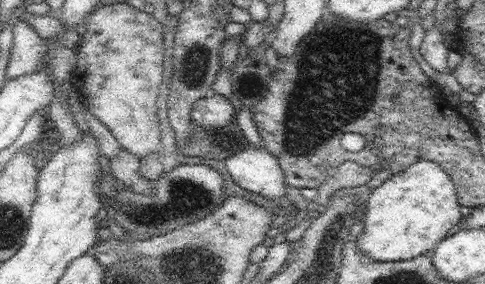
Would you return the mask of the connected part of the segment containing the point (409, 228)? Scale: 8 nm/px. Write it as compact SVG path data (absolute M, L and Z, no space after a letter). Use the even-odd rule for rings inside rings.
M431 160L413 163L389 177L366 196L364 231L355 238L359 248L373 260L381 262L411 260L457 229L461 221L461 204L451 177Z

